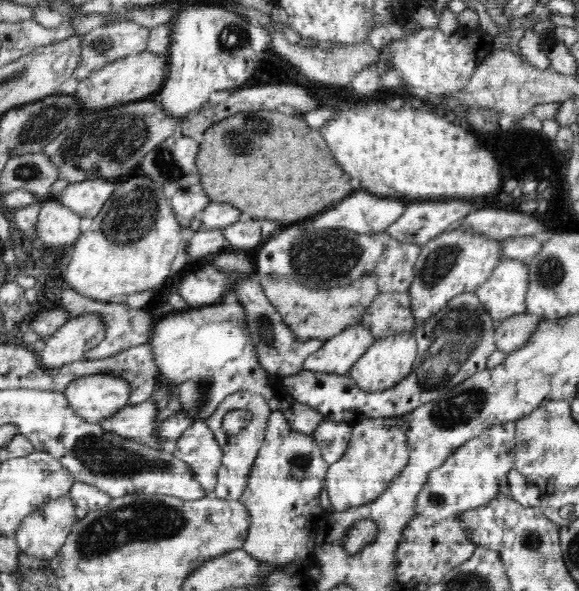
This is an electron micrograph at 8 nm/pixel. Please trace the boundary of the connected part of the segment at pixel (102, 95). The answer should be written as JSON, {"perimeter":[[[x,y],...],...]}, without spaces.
{"perimeter":[[[143,50],[133,55],[119,58],[99,70],[83,75],[79,79],[75,97],[83,106],[83,112],[107,109],[133,101],[155,98],[168,73],[168,57]]]}

